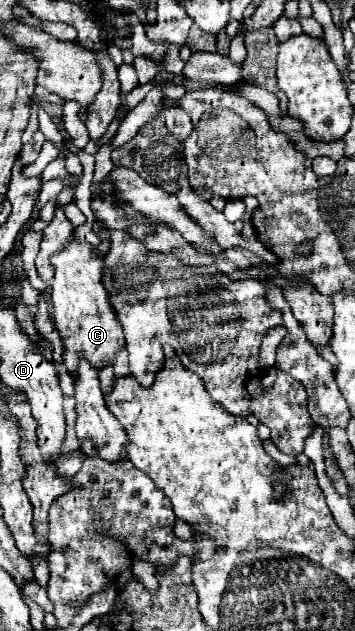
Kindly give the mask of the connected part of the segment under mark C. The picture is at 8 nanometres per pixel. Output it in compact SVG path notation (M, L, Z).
M73 238L69 244L51 258L55 266L51 304L53 304L53 328L63 340L63 362L67 374L75 378L77 360L83 356L97 370L113 364L117 352L125 346L121 324L109 304L109 294L101 282L103 258L91 252L91 244L77 244Z

